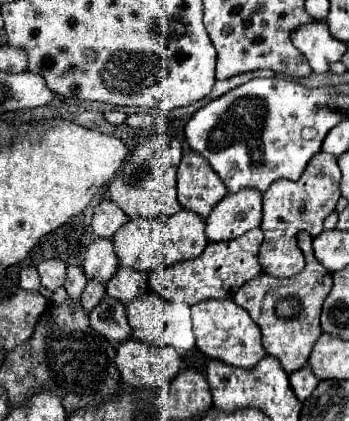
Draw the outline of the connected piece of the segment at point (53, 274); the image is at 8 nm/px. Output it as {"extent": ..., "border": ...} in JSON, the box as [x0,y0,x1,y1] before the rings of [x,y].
{"extent":[38,260,66,292],"border":[[[42,260],[38,266],[38,274],[42,280],[42,286],[50,292],[60,288],[66,278],[66,264],[62,260]]]}

